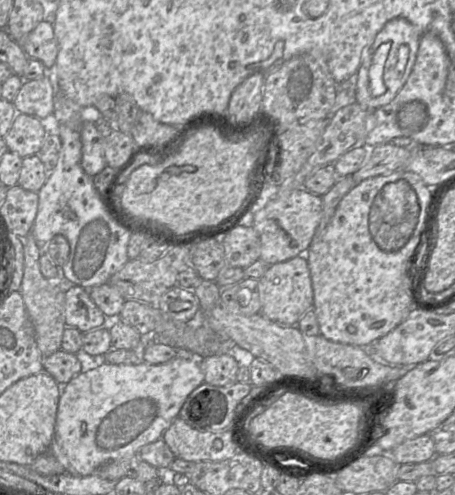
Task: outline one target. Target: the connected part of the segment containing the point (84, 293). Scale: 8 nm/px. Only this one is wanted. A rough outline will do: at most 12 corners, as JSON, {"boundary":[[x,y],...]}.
{"boundary":[[89,290],[65,292],[65,324],[83,333],[101,328],[108,318]]}

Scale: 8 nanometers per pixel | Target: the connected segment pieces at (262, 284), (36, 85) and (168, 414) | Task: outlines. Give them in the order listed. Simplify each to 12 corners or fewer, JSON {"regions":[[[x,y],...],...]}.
{"regions":[[[305,255],[258,280],[263,316],[296,326],[313,308]],[[49,78],[24,80],[13,100],[19,113],[46,119],[54,111]],[[199,358],[109,364],[62,386],[50,453],[70,475],[161,439]]]}

